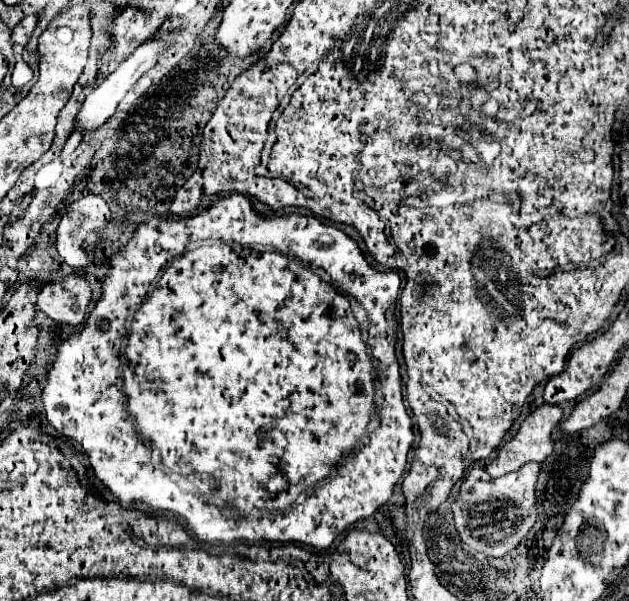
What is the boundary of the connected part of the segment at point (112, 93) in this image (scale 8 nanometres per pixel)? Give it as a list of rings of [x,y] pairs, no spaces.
[[[155,34],[155,38],[151,38],[151,40],[147,40],[145,44],[141,44],[127,60],[123,60],[123,62],[117,66],[117,70],[115,70],[113,74],[109,74],[109,76],[105,78],[105,82],[103,82],[99,88],[95,88],[95,90],[85,98],[83,108],[81,108],[79,114],[75,116],[75,126],[73,126],[73,130],[75,130],[75,132],[81,132],[81,134],[87,134],[87,132],[91,132],[91,130],[99,130],[99,128],[117,112],[119,102],[121,102],[121,100],[125,98],[125,94],[133,88],[133,84],[135,84],[147,70],[151,70],[151,68],[155,66],[157,56],[161,54],[161,50],[163,50],[165,46],[167,46],[167,44],[161,42],[159,36]]]

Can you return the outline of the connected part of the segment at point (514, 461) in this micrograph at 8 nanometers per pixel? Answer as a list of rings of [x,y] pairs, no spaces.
[[[543,404],[543,406],[535,408],[533,412],[529,412],[529,414],[525,416],[525,420],[521,422],[517,434],[515,434],[509,442],[505,442],[505,444],[499,448],[497,456],[495,456],[489,464],[485,464],[483,470],[485,470],[491,478],[499,478],[499,476],[503,476],[503,474],[507,474],[507,472],[517,470],[519,466],[527,464],[527,462],[541,462],[541,460],[545,460],[545,458],[551,454],[551,448],[553,448],[551,432],[553,432],[555,426],[559,426],[561,418],[563,418],[563,410],[561,410],[559,406]]]

